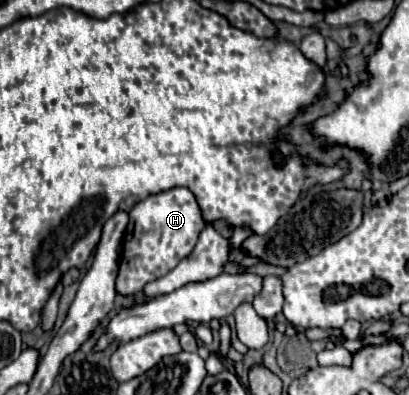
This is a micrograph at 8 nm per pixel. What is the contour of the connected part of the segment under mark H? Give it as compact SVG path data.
M174 187L156 195L148 195L130 211L130 225L124 235L120 269L116 277L116 291L124 297L138 295L152 279L164 277L172 267L192 253L200 231L208 223L202 217L200 205L188 187Z

